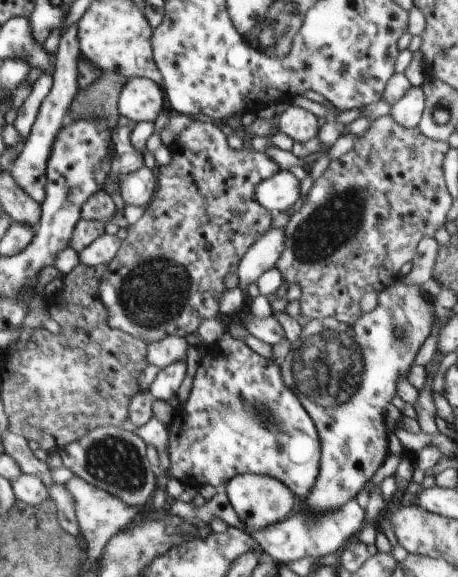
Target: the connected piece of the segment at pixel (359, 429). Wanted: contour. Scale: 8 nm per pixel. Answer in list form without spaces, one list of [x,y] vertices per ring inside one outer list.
[[[400,281],[381,291],[377,297],[378,307],[374,311],[363,312],[354,325],[329,318],[310,321],[303,327],[303,343],[294,346],[285,360],[278,361],[282,362],[280,371],[284,373],[284,383],[292,387],[292,391],[296,391],[303,401],[304,409],[316,423],[316,431],[320,435],[319,473],[308,495],[308,511],[316,515],[336,511],[356,498],[384,463],[390,453],[386,405],[397,394],[398,379],[407,377],[421,345],[432,335],[433,319],[438,314],[436,303],[431,302],[421,285],[406,285]]]

